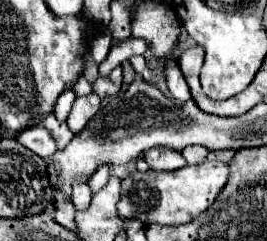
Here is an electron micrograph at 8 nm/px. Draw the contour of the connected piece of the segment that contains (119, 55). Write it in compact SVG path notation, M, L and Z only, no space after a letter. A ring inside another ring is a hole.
M127 40L125 44L112 44L107 58L99 65L99 76L107 77L113 68L121 65L135 54L145 54L145 40Z

